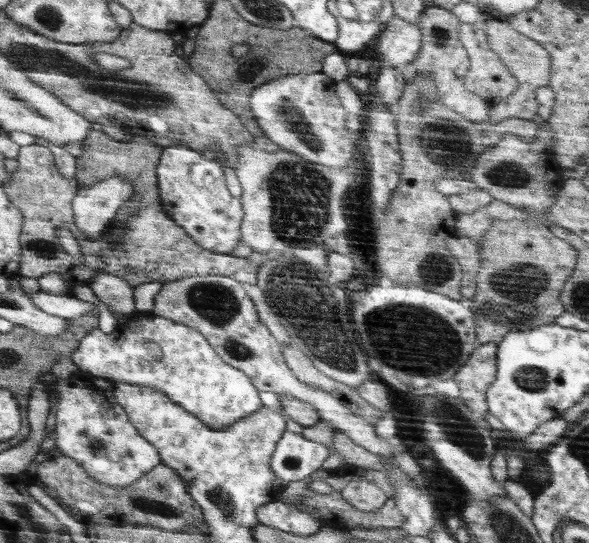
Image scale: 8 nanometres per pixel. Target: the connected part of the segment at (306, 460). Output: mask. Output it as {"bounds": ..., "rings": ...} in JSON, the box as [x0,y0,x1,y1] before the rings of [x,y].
{"bounds":[271,432,334,485],"rings":[[[285,432],[275,447],[271,468],[285,485],[300,481],[322,468],[334,448],[316,443],[299,433]]]}

